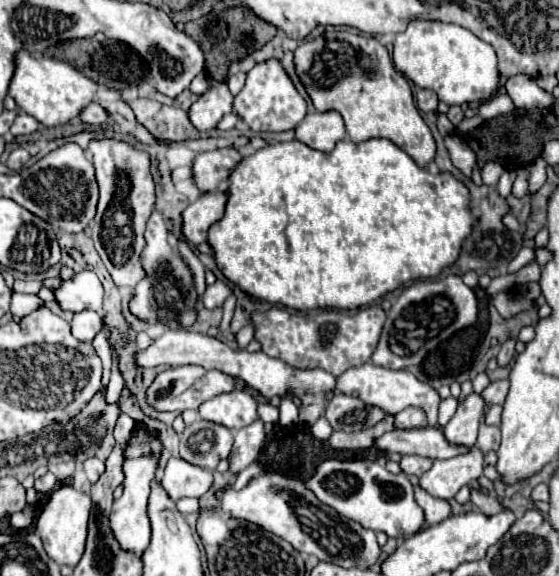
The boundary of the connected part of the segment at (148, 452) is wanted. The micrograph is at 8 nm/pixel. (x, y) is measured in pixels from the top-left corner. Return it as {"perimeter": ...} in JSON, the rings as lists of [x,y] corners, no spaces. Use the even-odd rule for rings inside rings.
{"perimeter":[[[137,425],[137,435],[135,439],[131,439],[125,447],[125,481],[123,481],[123,495],[119,499],[115,499],[113,503],[113,513],[109,515],[109,523],[111,523],[111,531],[117,539],[117,543],[123,547],[123,551],[135,553],[141,557],[141,553],[145,551],[145,547],[149,545],[149,537],[151,537],[151,527],[149,527],[149,517],[147,517],[147,499],[149,499],[149,483],[151,477],[155,477],[155,467],[157,467],[157,455],[161,451],[159,441],[151,439],[141,425]]]}

